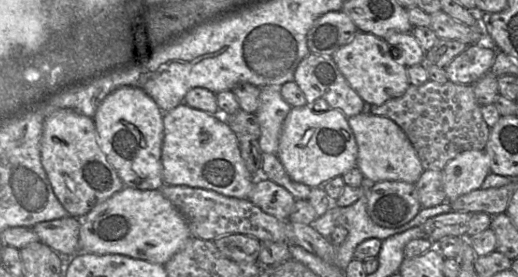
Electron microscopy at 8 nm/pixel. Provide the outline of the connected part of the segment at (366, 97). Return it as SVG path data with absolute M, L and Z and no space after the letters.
M360 31L331 56L348 84L365 103L370 105L381 105L402 96L410 85L407 67L393 57L396 57L396 53L392 52L384 39Z

